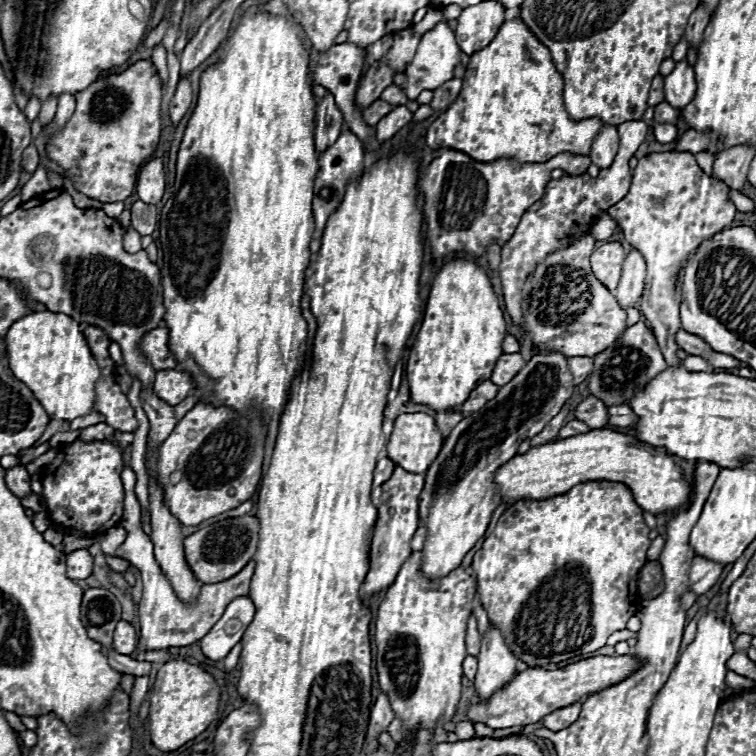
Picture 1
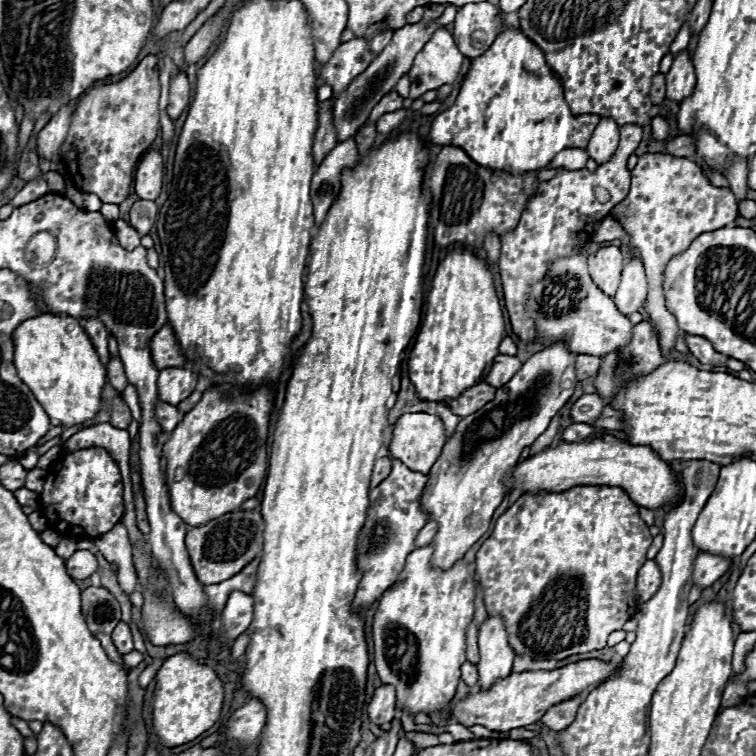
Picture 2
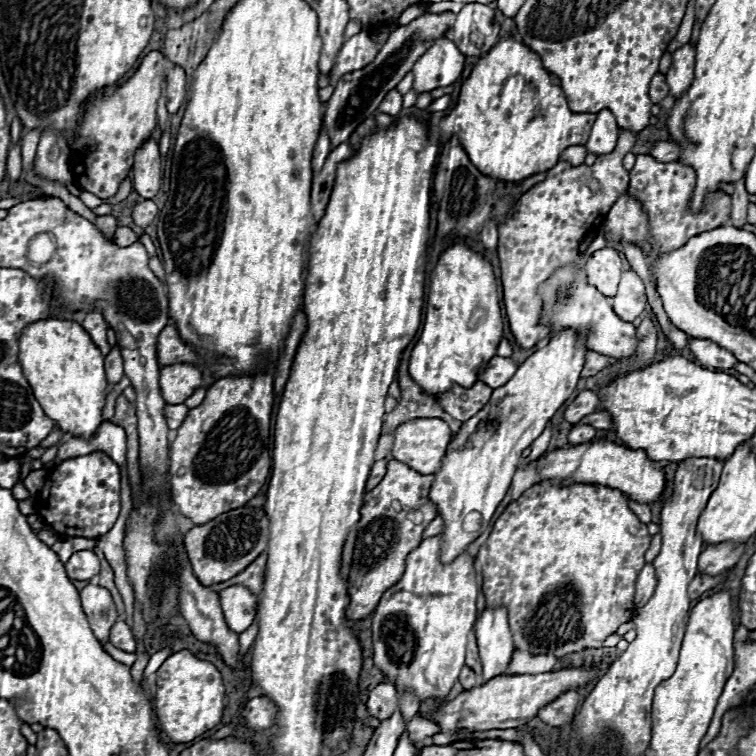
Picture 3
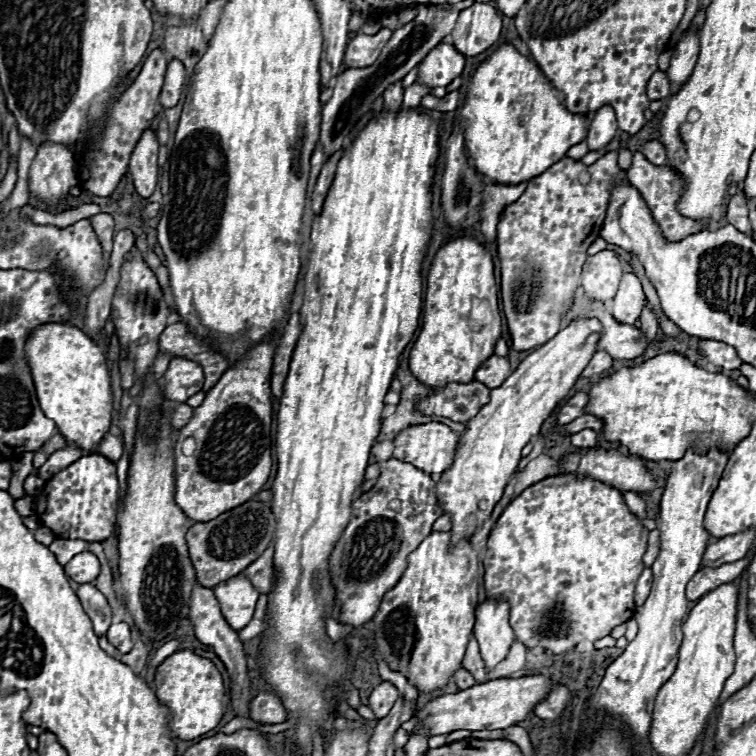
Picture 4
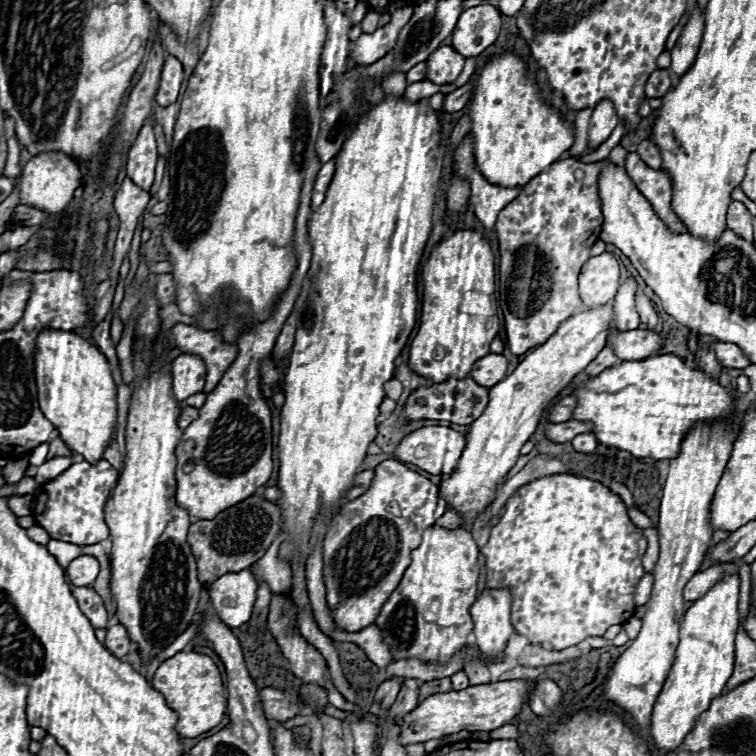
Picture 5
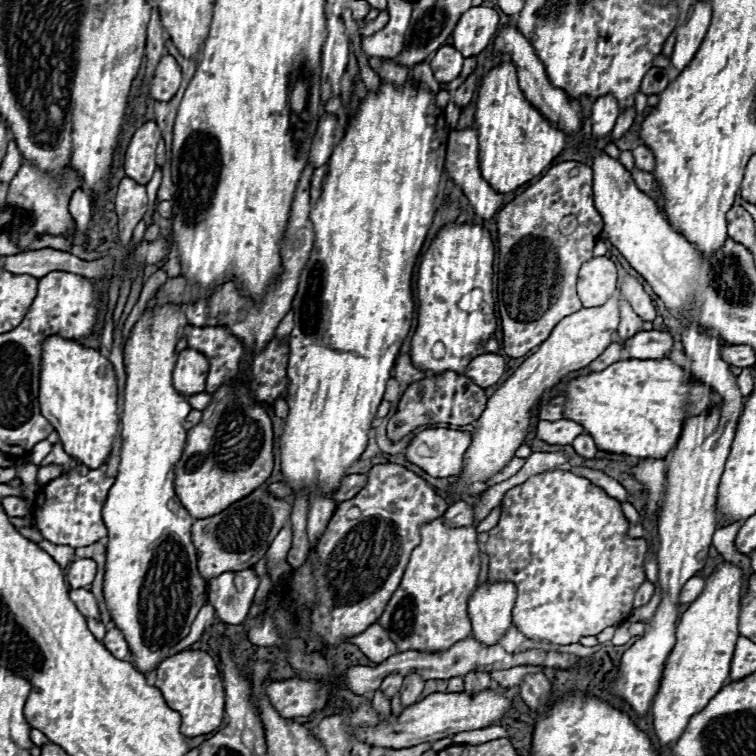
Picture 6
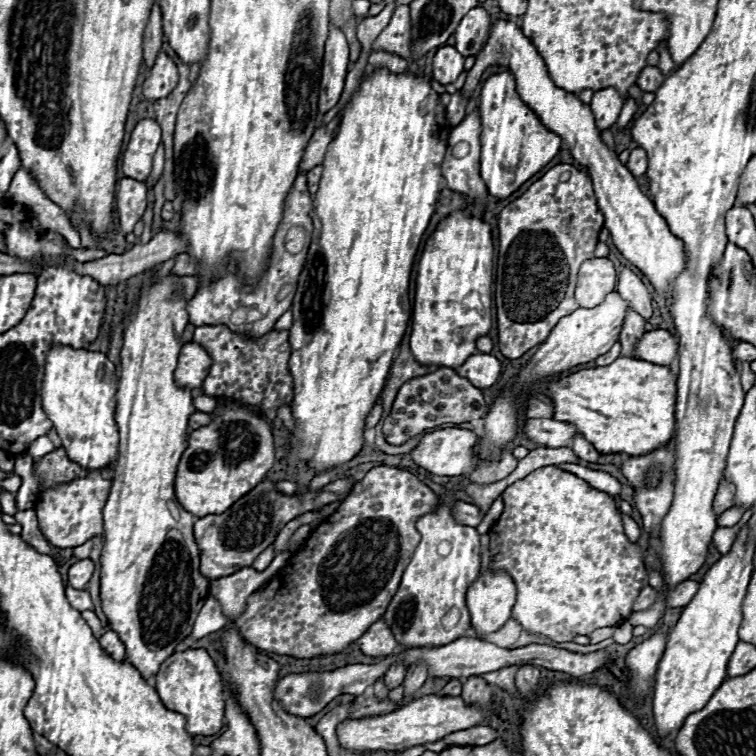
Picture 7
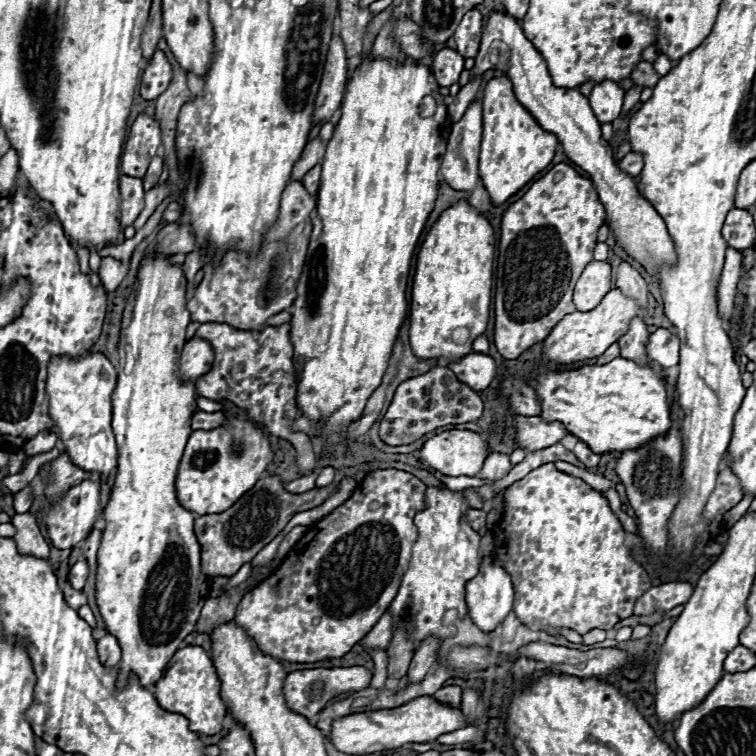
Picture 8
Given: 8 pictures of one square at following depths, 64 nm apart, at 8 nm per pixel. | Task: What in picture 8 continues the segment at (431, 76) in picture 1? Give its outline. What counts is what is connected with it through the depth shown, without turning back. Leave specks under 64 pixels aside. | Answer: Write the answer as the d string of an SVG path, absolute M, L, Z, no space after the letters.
M442 48L436 52L434 64L432 64L432 74L440 86L456 84L462 70L464 70L464 58L456 50Z

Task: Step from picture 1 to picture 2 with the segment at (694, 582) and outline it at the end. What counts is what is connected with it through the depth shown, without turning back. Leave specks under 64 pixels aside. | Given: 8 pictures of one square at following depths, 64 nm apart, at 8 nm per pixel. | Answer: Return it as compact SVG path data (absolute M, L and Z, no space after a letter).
M702 552L696 556L694 562L694 572L692 572L692 582L700 588L710 588L728 568L732 560L726 560L722 556L714 556L708 552Z

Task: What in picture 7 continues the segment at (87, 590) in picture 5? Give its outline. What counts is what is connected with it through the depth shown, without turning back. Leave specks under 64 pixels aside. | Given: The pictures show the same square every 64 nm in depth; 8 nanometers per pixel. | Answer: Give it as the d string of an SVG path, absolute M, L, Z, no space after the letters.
M68 586L68 588L66 588L66 598L68 598L68 602L70 602L76 610L80 610L80 612L84 612L84 610L94 610L94 604L92 604L90 594L88 594L86 590L76 590L76 588Z

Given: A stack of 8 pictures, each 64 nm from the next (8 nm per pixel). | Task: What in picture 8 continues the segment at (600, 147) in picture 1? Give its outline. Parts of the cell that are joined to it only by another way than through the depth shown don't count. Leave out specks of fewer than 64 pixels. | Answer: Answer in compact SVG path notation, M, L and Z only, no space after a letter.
M606 80L592 88L592 94L588 100L590 100L590 106L592 106L598 122L606 124L620 116L622 102L624 102L624 90L616 82Z

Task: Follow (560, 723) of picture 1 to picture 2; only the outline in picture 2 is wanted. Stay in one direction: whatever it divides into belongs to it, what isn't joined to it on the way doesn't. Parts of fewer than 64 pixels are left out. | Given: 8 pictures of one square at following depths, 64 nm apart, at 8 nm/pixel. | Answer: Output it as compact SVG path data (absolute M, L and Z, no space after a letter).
M582 694L582 696L576 696L576 698L572 698L572 700L566 700L566 702L562 702L562 704L552 706L552 708L542 716L542 724L548 726L550 730L556 730L556 732L568 728L568 726L574 722L576 712L578 712L578 708L580 708L582 702L584 702L584 694Z

